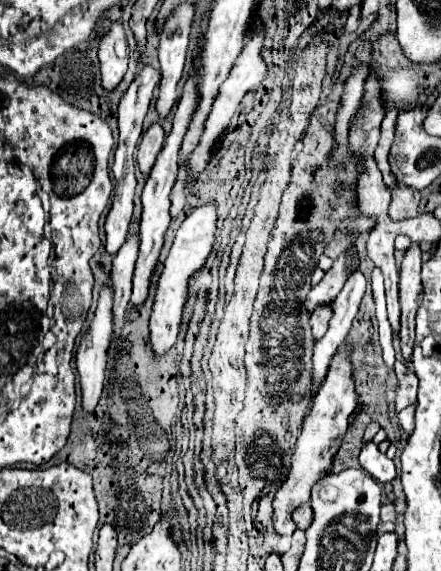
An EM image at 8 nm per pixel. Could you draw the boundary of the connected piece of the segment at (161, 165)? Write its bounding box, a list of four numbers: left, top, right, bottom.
[130,78,196,310]

